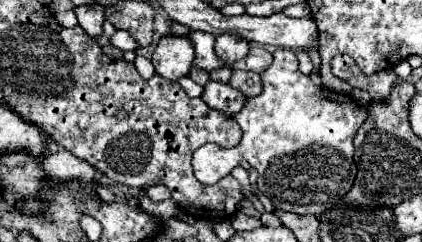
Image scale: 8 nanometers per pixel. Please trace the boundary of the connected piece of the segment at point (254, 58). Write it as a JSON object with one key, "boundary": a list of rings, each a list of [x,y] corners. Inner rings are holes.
{"boundary":[[[253,47],[249,51],[249,55],[245,59],[241,59],[239,63],[231,65],[231,69],[245,69],[245,71],[261,73],[261,71],[265,71],[267,65],[271,65],[271,51],[267,51],[263,47]]]}

